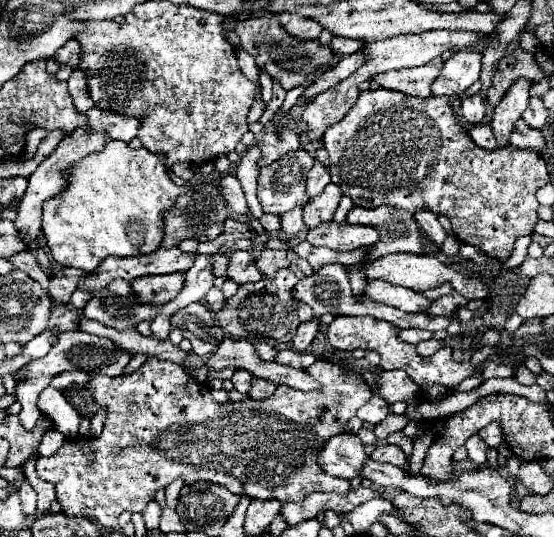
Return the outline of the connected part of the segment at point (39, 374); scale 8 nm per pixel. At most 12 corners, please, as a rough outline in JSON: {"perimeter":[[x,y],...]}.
{"perimeter":[[61,333],[45,357],[23,367],[21,425],[33,429],[37,397],[65,371],[117,377],[133,355],[111,339]]}

